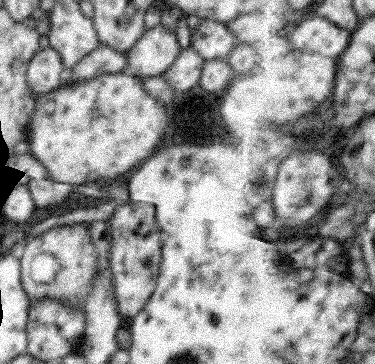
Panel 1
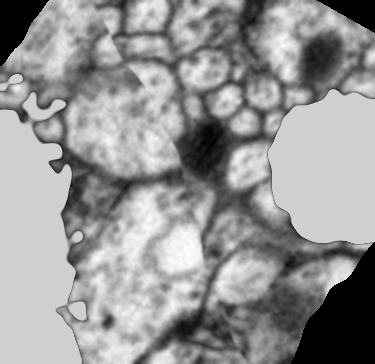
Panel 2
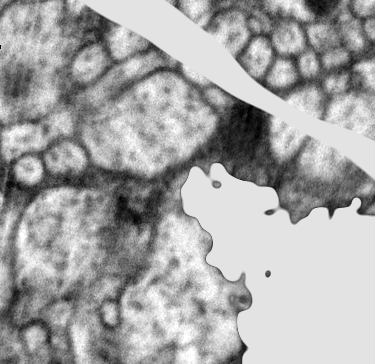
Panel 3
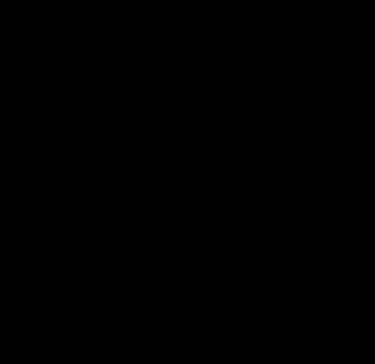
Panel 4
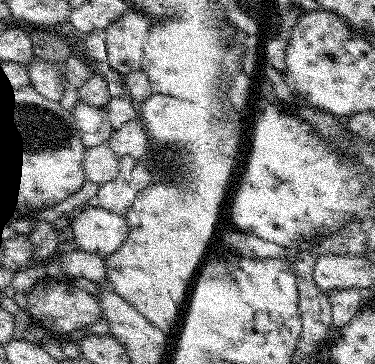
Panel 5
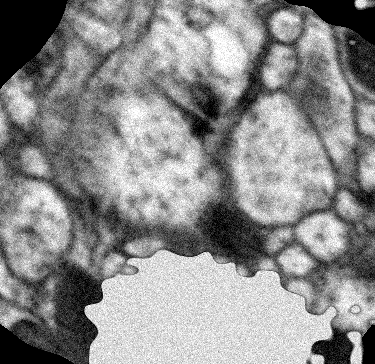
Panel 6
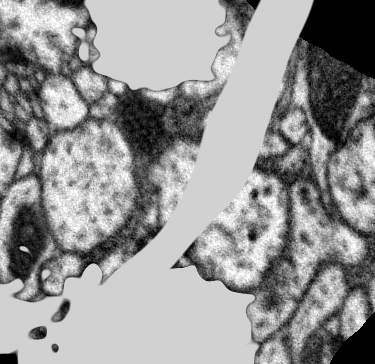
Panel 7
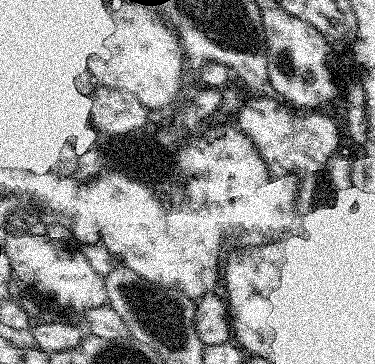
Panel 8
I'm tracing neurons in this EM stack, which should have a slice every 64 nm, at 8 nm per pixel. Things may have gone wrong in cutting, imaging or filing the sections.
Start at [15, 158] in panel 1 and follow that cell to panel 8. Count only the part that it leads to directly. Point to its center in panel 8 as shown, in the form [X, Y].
[211, 325]

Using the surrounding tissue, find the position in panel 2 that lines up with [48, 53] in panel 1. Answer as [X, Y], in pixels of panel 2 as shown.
[118, 11]

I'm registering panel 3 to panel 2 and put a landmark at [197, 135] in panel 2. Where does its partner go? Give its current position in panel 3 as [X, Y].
[230, 117]

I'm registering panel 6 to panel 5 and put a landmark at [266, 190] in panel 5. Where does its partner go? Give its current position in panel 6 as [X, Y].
[138, 133]

